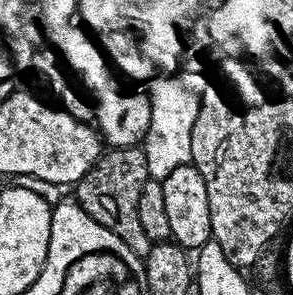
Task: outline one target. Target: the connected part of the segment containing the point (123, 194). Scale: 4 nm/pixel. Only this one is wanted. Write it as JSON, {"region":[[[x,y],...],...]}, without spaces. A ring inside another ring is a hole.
{"region":[[[142,147],[111,148],[100,155],[99,161],[74,185],[73,196],[101,226],[113,230],[129,250],[140,258],[146,258],[153,241],[141,230],[141,218],[137,218],[137,201],[141,198],[141,186],[149,179],[147,175],[147,159]]]}

